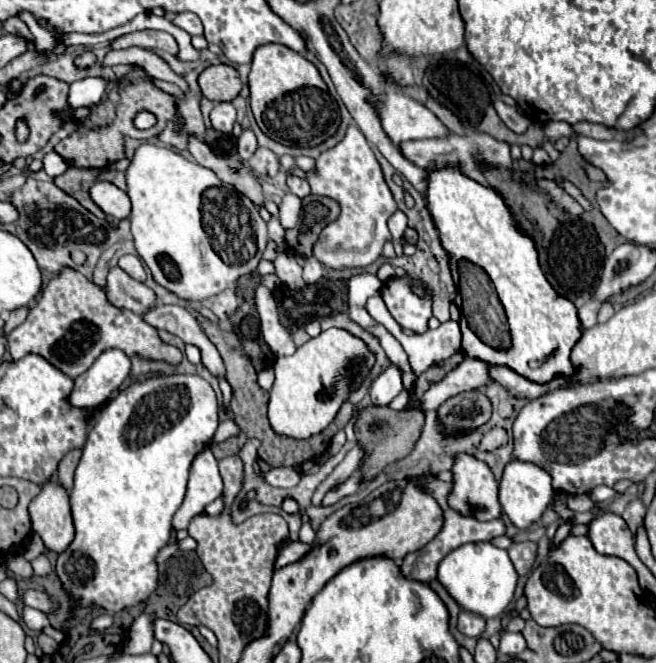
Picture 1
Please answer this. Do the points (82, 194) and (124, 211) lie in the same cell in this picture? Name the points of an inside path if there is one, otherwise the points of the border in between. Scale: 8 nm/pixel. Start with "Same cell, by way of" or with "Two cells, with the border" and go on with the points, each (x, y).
Two cells, with the border (99, 180), (90, 187), (89, 196), (102, 209), (106, 217)

